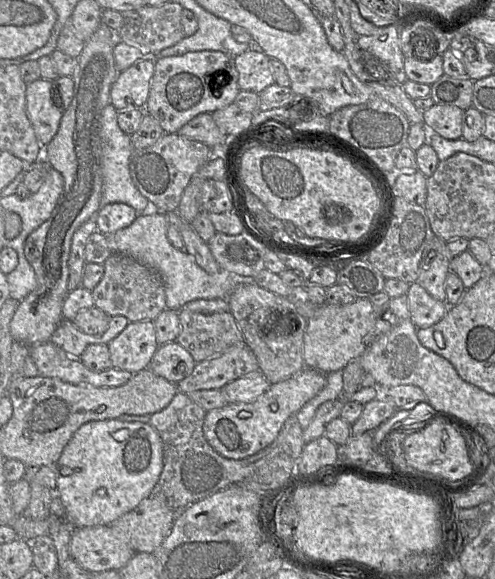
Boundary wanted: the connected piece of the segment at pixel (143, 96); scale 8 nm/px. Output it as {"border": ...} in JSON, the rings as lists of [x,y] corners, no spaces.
{"border":[[[138,60],[118,73],[110,92],[110,104],[118,111],[144,106],[149,97],[150,81],[154,73],[154,60]]]}

